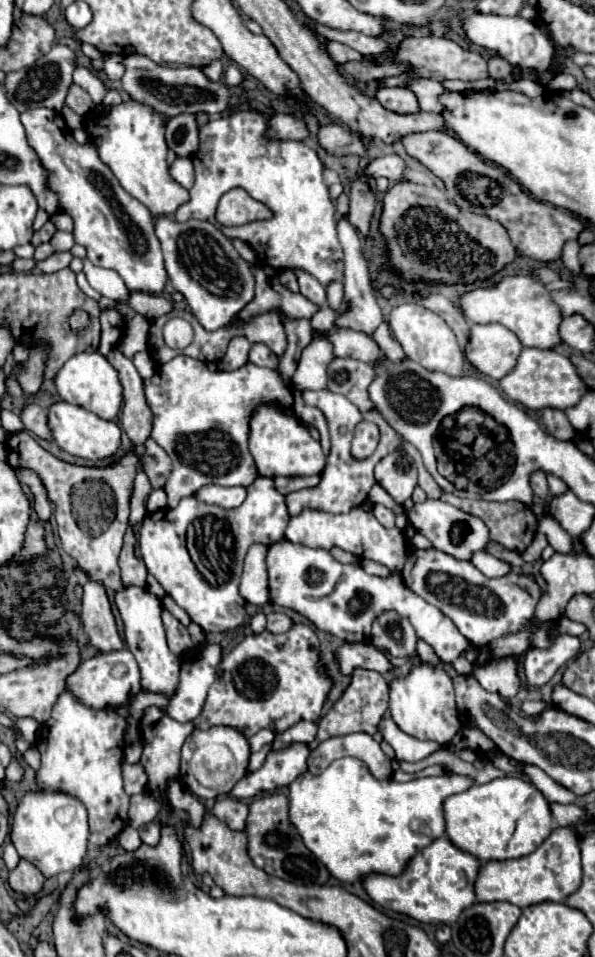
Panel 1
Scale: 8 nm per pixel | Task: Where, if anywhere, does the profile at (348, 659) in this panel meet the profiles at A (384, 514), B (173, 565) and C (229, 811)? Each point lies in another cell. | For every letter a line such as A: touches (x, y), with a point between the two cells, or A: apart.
A: apart
B: apart
C: apart

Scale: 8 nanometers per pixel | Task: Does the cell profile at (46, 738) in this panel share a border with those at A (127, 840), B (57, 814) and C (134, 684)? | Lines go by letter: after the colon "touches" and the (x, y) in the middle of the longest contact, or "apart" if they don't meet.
A: touches (121, 830)
B: touches (80, 800)
C: touches (88, 705)

